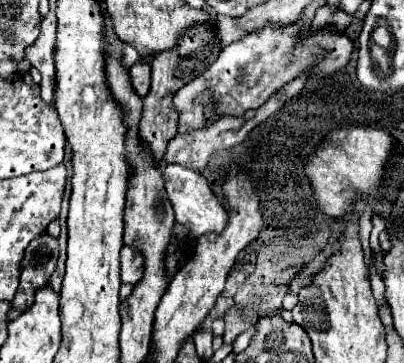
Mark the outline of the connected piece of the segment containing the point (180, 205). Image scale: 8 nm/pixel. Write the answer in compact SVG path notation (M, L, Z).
M164 165L164 187L168 191L168 199L172 203L176 221L184 225L196 239L210 231L220 233L226 227L228 213L222 207L222 203L216 199L214 191L208 187L208 181L198 171L180 165Z

